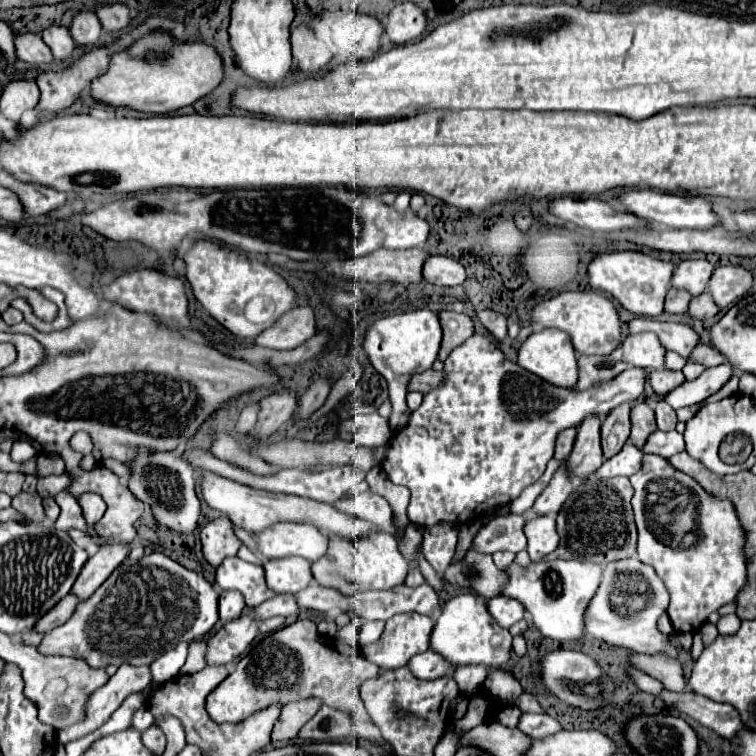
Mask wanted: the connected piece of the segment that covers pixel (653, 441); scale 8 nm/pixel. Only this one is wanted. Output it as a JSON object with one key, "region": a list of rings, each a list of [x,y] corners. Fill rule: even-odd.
{"region":[[[671,430],[671,432],[653,432],[647,440],[647,444],[643,446],[643,452],[649,452],[649,454],[657,454],[657,456],[663,456],[663,458],[671,458],[673,454],[679,454],[685,450],[685,440],[683,440],[683,434],[679,434],[677,430]]]}

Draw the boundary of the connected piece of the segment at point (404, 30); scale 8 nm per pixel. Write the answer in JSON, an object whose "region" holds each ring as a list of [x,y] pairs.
{"region":[[[413,2],[397,4],[387,16],[385,34],[393,44],[407,44],[417,36],[421,36],[423,30],[425,30],[425,14]]]}

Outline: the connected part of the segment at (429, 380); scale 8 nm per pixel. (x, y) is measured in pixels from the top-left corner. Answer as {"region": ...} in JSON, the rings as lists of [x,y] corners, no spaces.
{"region":[[[425,370],[425,372],[421,372],[421,374],[413,374],[413,378],[411,378],[411,382],[409,382],[409,390],[419,390],[419,392],[427,394],[429,390],[435,390],[443,380],[445,380],[443,372]]]}

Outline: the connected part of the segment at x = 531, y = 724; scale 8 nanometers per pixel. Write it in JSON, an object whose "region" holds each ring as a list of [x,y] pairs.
{"region":[[[523,714],[519,730],[531,738],[547,738],[549,734],[561,732],[563,726],[549,714]]]}

